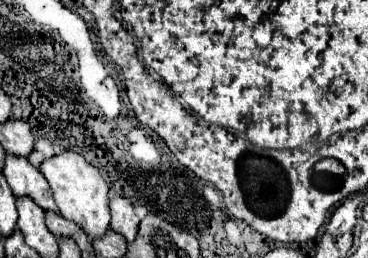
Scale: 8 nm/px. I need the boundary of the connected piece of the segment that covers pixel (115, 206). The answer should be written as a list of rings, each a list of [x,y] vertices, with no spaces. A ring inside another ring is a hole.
[[[116,195],[114,199],[110,199],[110,211],[112,211],[110,229],[122,233],[126,241],[132,241],[136,237],[136,227],[140,223],[140,219],[134,215],[132,203],[126,197]]]

